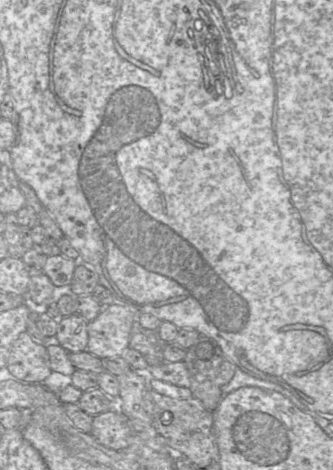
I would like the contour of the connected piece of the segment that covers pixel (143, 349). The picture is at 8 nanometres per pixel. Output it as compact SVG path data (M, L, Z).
M136 320L131 329L129 347L140 352L150 366L159 366L165 363L164 342L157 330L143 328Z

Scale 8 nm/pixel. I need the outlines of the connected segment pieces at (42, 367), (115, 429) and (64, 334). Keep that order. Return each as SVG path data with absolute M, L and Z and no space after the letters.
M27 331L14 342L6 368L16 380L30 384L42 384L52 373L47 347L35 341Z
M111 410L93 416L90 434L100 444L115 451L132 444L132 430L128 418Z
M76 315L62 318L58 324L58 344L69 353L87 351L88 321Z

